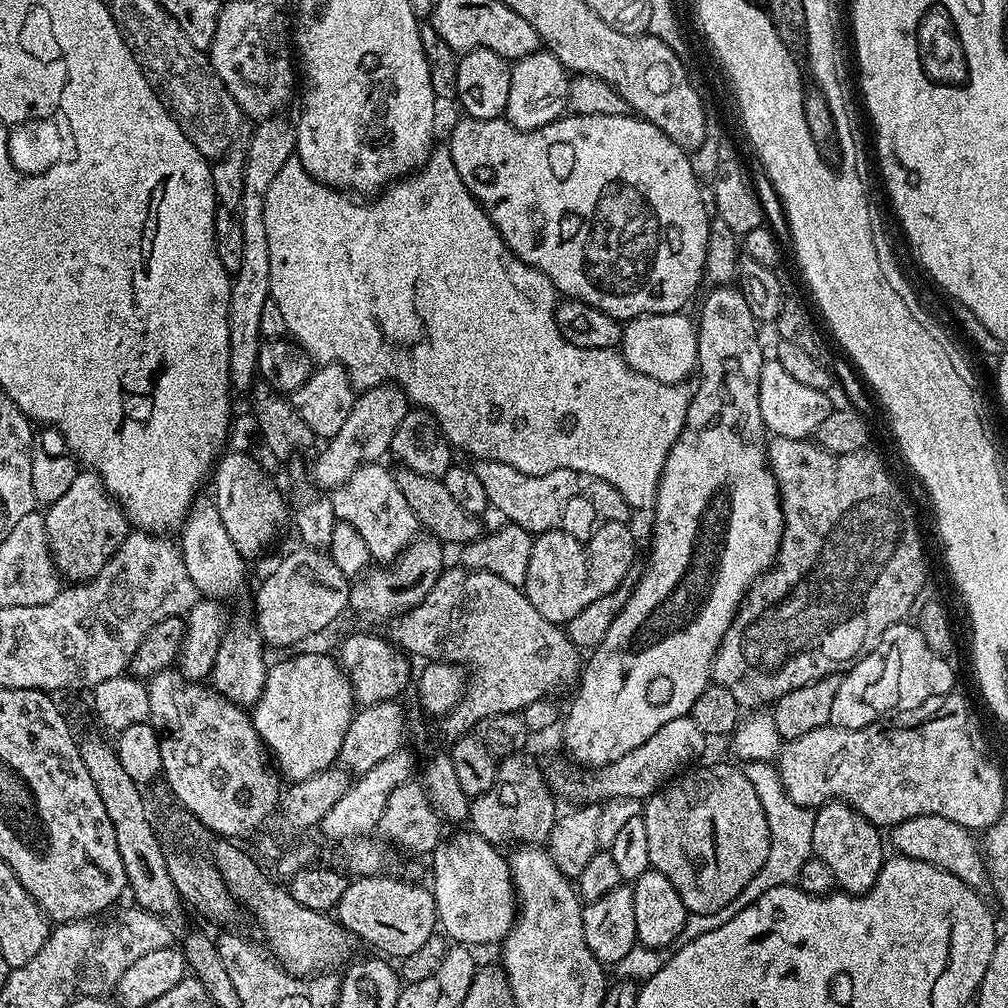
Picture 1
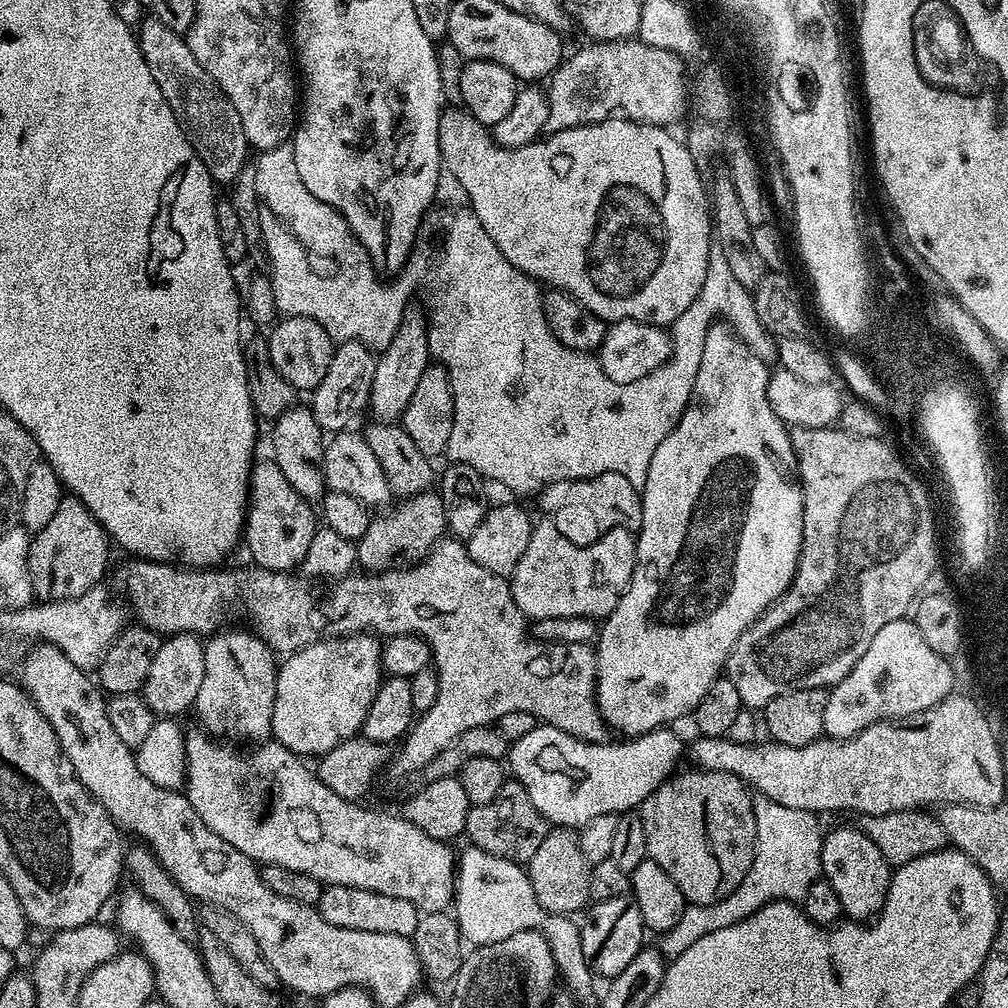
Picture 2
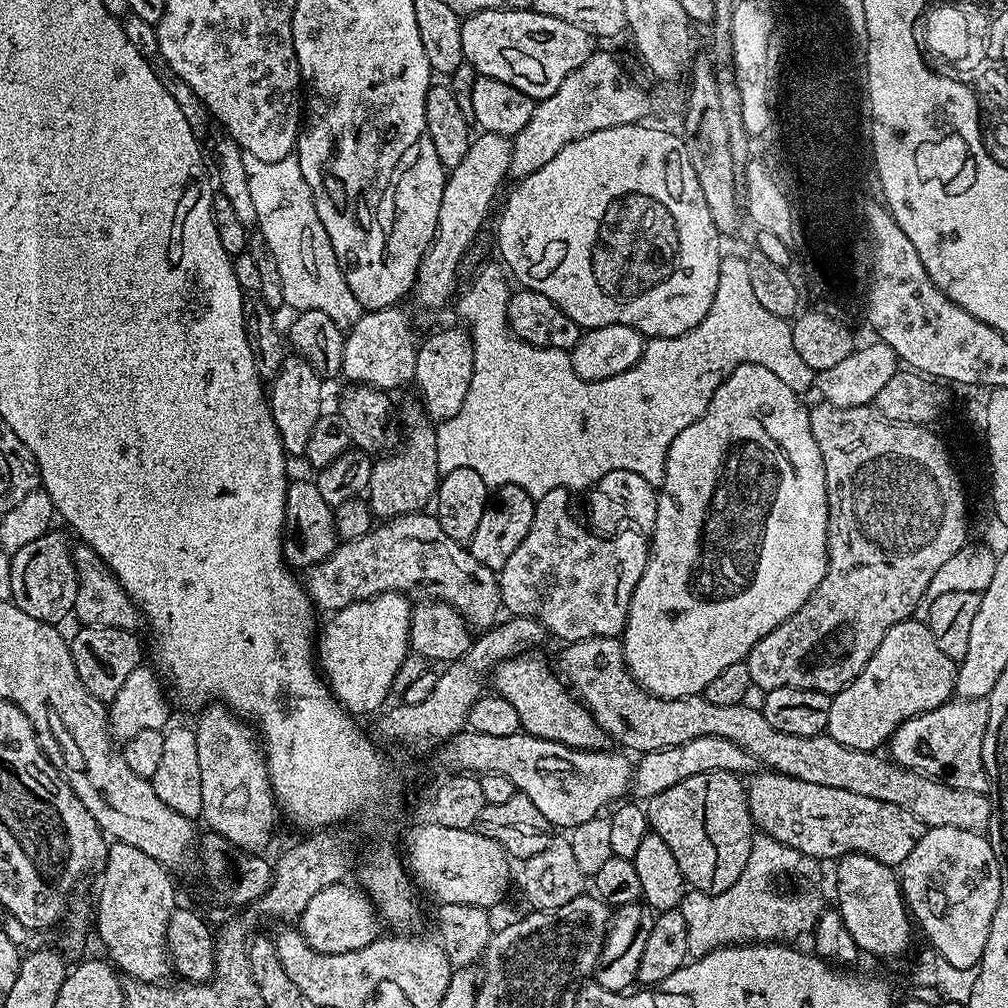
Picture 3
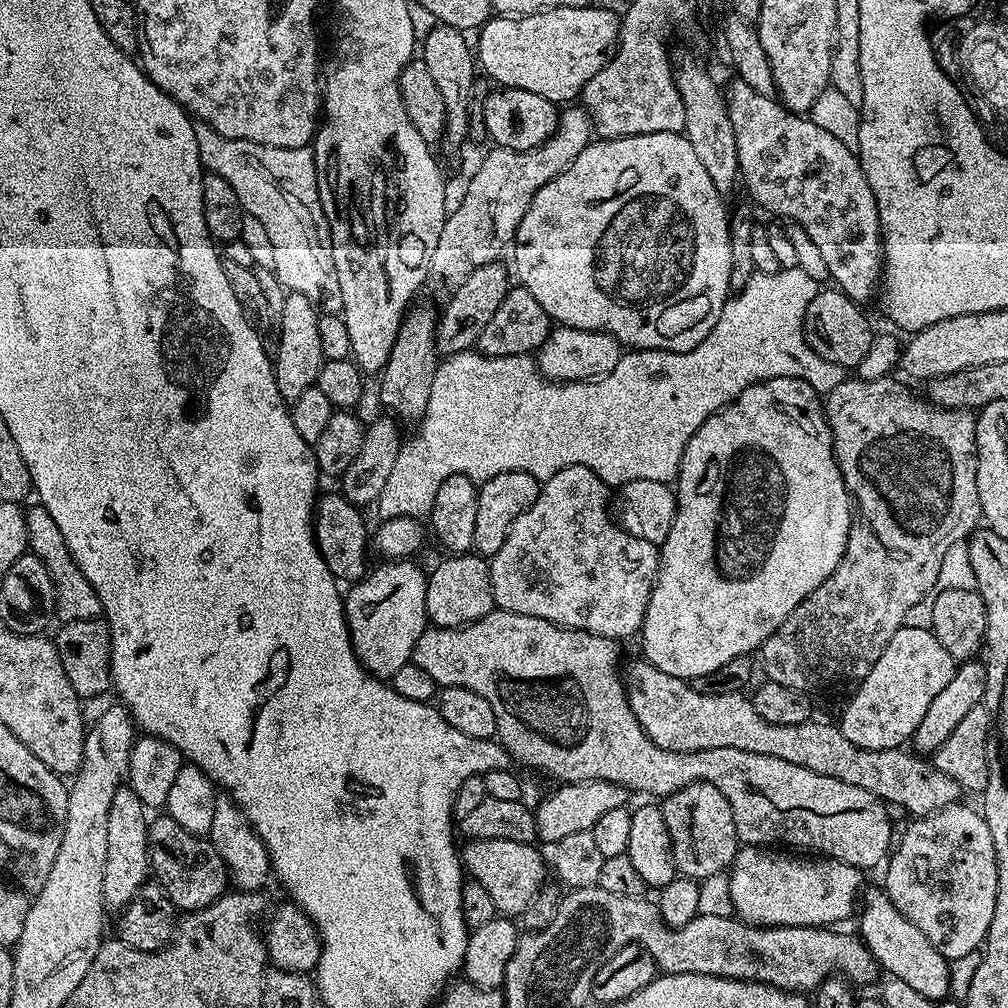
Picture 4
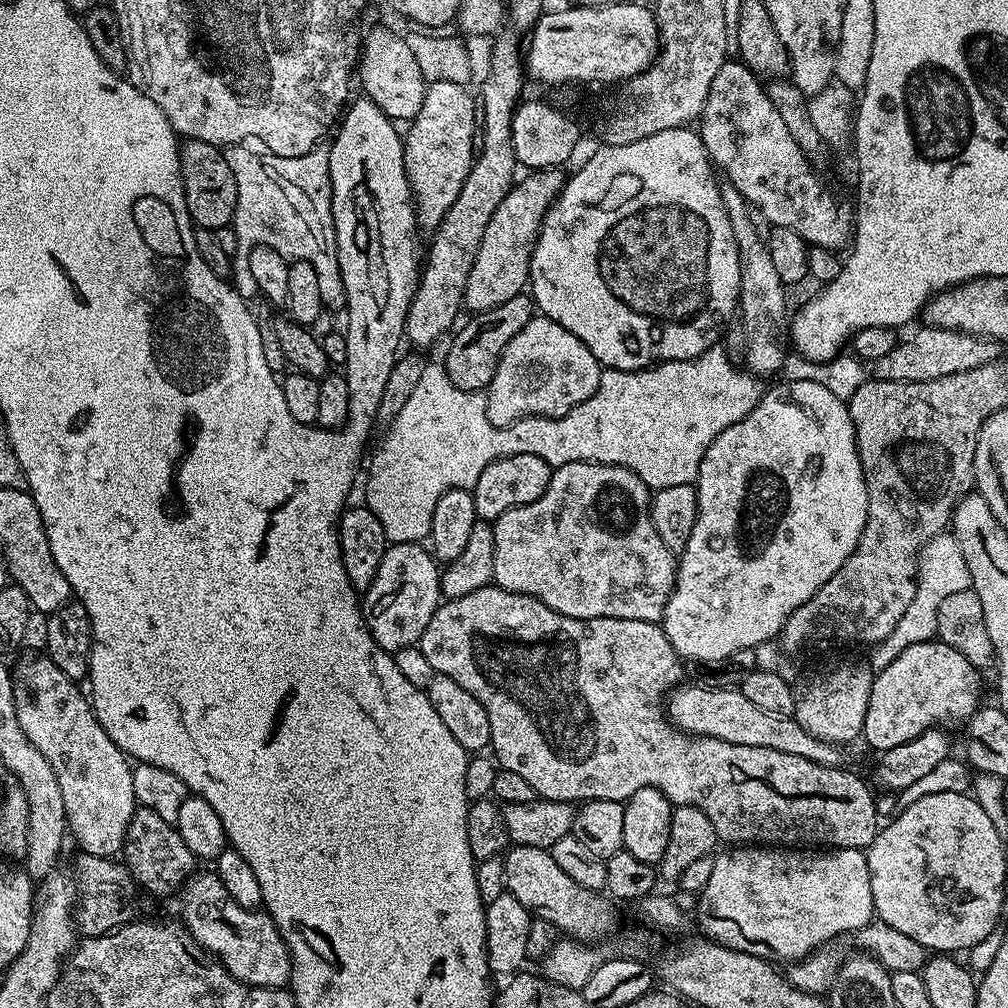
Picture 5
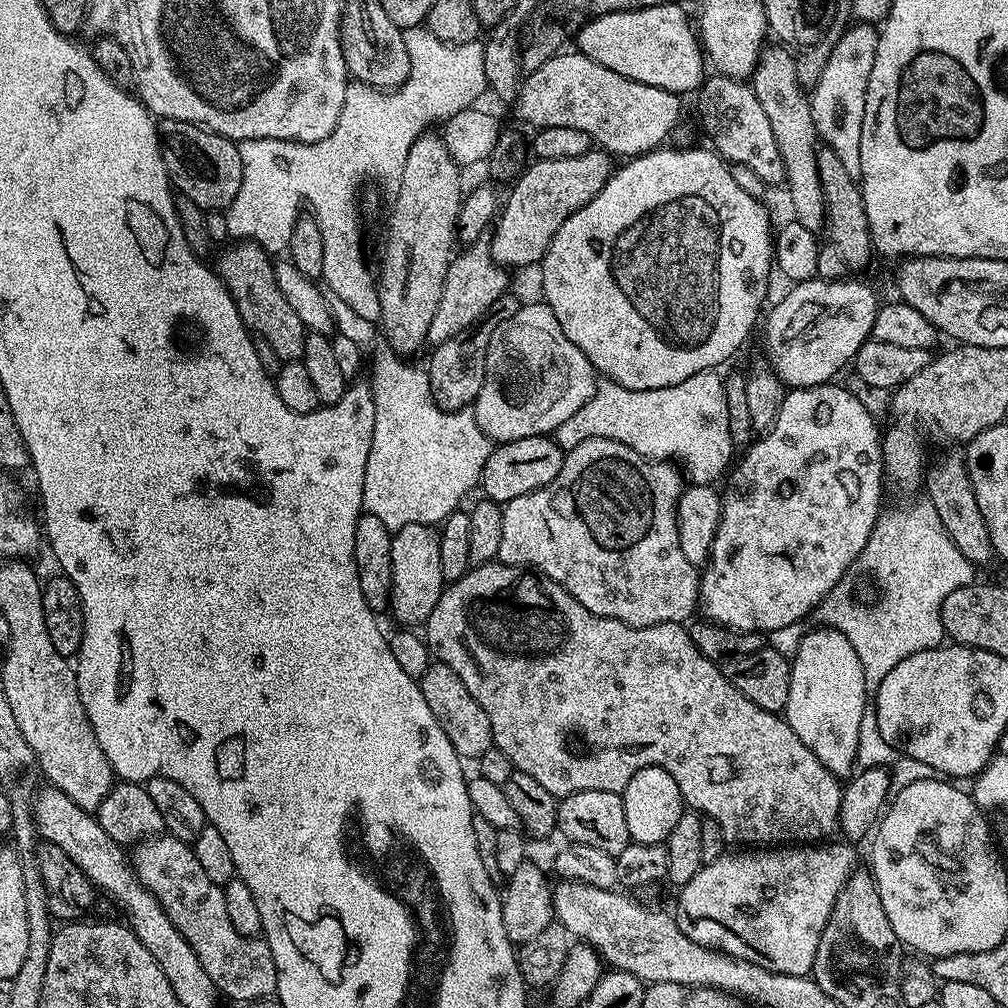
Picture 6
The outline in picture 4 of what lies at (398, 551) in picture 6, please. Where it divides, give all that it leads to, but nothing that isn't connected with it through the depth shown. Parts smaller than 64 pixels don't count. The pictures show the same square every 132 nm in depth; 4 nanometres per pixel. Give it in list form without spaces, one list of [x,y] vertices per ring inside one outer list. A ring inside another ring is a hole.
[[[392,558],[371,569],[364,579],[357,580],[347,589],[344,596],[344,616],[348,619],[348,633],[352,639],[352,648],[361,664],[374,676],[391,678],[401,666],[409,664],[412,651],[418,638],[429,627],[428,611],[426,610],[426,586],[428,577],[425,569],[416,565],[412,558]]]

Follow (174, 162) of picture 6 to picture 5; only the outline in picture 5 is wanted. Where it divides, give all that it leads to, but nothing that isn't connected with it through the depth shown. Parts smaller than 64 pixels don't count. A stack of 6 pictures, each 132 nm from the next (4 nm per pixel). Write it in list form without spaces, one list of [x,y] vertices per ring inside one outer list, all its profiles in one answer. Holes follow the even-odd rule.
[[[185,139],[180,146],[180,173],[193,225],[211,230],[229,227],[238,202],[238,182],[234,182],[234,170],[230,170],[223,151],[210,142]]]

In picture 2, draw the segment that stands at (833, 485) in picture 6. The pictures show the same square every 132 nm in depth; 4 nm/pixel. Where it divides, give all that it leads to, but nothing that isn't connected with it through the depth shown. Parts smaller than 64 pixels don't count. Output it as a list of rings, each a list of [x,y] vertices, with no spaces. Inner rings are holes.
[[[713,323],[704,339],[702,363],[698,366],[698,378],[694,378],[694,390],[690,394],[686,410],[680,415],[680,421],[670,430],[670,434],[666,434],[666,438],[658,442],[654,458],[650,458],[650,474],[646,474],[646,486],[640,497],[642,526],[636,536],[636,569],[618,606],[599,625],[598,639],[594,644],[600,714],[611,729],[614,727],[621,732],[621,737],[642,736],[653,728],[661,727],[665,722],[672,722],[668,720],[678,719],[680,712],[695,713],[696,703],[700,701],[702,694],[706,694],[706,690],[710,690],[713,680],[721,675],[722,666],[727,665],[728,655],[736,647],[736,639],[792,583],[792,574],[800,557],[800,482],[794,471],[792,437],[786,431],[784,421],[778,419],[774,410],[768,407],[768,367],[765,361],[750,351],[747,344],[738,342],[726,324]]]

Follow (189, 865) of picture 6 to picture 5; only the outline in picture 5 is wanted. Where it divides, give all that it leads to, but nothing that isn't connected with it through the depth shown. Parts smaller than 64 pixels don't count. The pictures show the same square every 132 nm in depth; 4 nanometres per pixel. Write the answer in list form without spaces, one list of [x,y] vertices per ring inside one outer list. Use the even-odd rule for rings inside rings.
[[[215,871],[199,872],[189,875],[182,889],[184,901],[180,904],[181,914],[179,913],[179,915],[182,917],[182,923],[187,928],[188,933],[207,952],[211,952],[216,959],[221,960],[228,968],[230,975],[249,989],[288,988],[292,979],[290,950],[286,946],[278,926],[272,921],[271,916],[264,910],[253,910],[246,906],[238,906],[238,902],[234,902],[234,898],[230,898],[230,893],[227,892],[226,886],[222,886],[222,882],[216,877]]]

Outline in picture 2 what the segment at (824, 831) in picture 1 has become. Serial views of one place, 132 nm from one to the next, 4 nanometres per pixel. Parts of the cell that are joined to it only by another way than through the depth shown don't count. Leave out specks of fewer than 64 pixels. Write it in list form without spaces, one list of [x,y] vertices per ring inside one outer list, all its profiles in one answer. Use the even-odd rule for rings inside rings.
[[[859,827],[836,828],[824,837],[822,846],[822,866],[820,871],[823,879],[834,886],[838,893],[838,902],[842,902],[844,916],[856,922],[868,922],[880,915],[886,902],[888,887],[892,881],[893,869],[888,859],[874,846],[874,842],[860,831]]]

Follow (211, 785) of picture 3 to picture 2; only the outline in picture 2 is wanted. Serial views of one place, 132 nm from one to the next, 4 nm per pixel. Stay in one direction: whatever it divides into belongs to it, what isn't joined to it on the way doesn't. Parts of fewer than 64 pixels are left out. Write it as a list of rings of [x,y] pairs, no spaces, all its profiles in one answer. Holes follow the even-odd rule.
[[[240,628],[224,631],[207,637],[204,644],[202,686],[194,705],[194,713],[200,719],[199,727],[216,738],[245,736],[256,740],[252,742],[267,741],[272,736],[277,657],[255,631],[243,632]]]

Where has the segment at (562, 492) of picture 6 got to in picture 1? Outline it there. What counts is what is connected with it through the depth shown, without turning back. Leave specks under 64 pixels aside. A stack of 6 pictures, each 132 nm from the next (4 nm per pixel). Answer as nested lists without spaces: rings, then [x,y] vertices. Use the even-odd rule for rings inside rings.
[[[627,523],[600,524],[588,540],[579,540],[565,532],[541,532],[533,539],[530,566],[522,585],[524,596],[550,622],[567,625],[574,614],[586,610],[590,602],[606,598],[625,583],[636,560],[636,540]]]

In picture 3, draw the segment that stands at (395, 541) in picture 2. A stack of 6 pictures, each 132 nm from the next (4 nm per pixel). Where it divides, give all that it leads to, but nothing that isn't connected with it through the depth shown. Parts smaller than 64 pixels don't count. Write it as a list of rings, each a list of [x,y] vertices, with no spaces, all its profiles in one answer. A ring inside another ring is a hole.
[[[412,398],[409,404],[404,404],[401,408],[399,405],[398,420],[399,423],[400,420],[404,423],[400,452],[393,451],[391,454],[381,455],[373,463],[366,493],[373,517],[381,521],[393,520],[395,516],[405,516],[411,512],[425,511],[436,499],[442,475],[438,466],[437,425],[429,420],[419,399]]]

